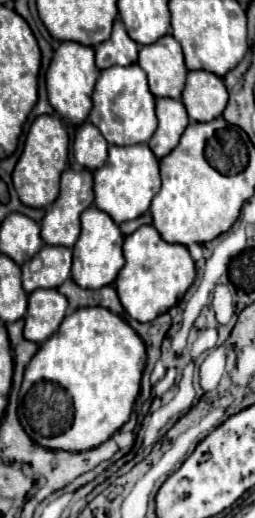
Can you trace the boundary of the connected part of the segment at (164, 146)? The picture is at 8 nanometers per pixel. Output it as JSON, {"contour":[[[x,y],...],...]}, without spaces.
{"contour":[[[156,99],[156,117],[158,129],[150,137],[148,147],[152,149],[156,159],[162,159],[178,145],[178,139],[190,121],[188,113],[184,113],[184,103],[178,99]]]}

